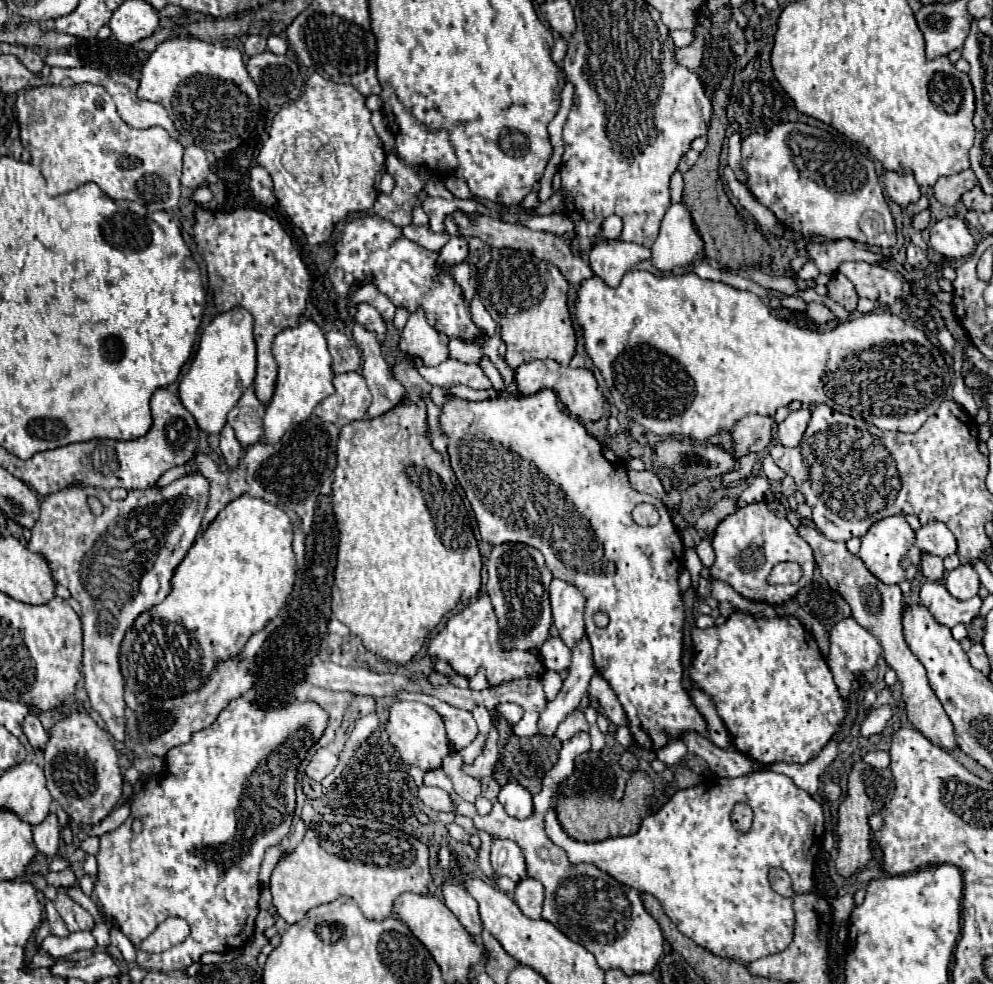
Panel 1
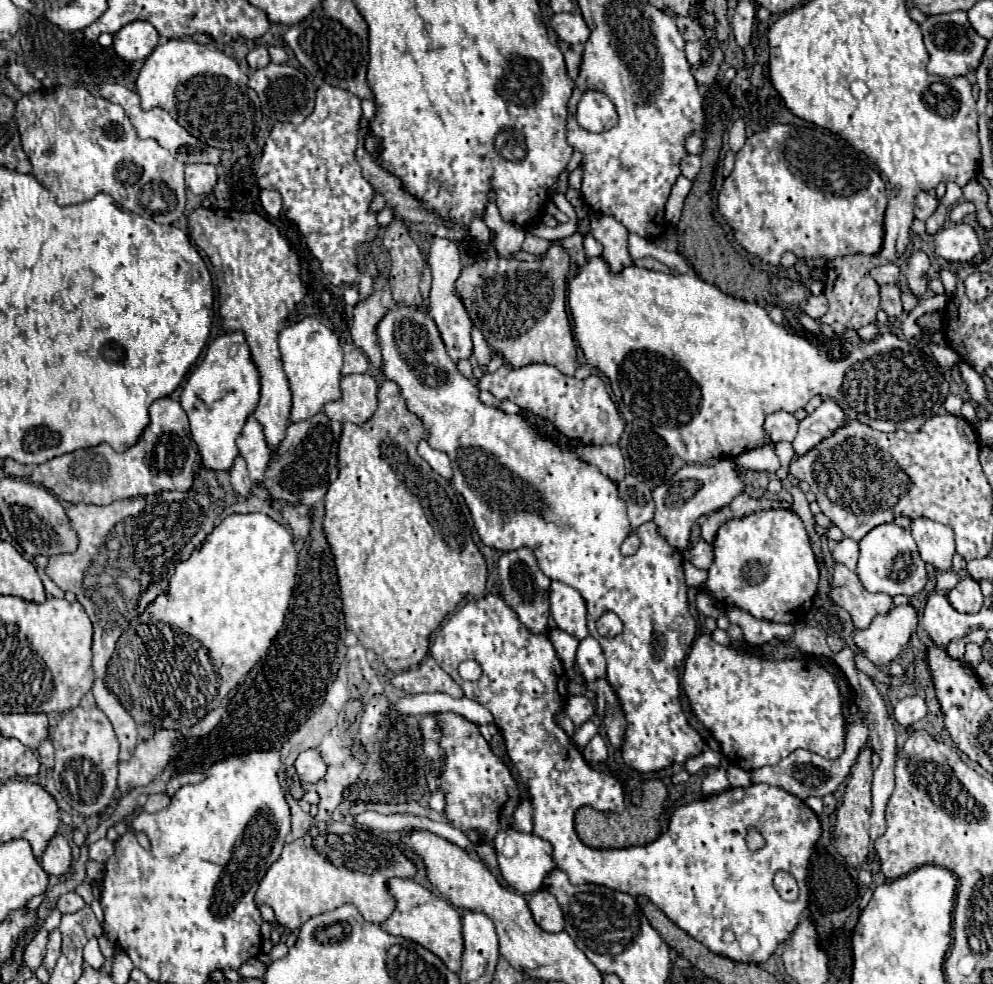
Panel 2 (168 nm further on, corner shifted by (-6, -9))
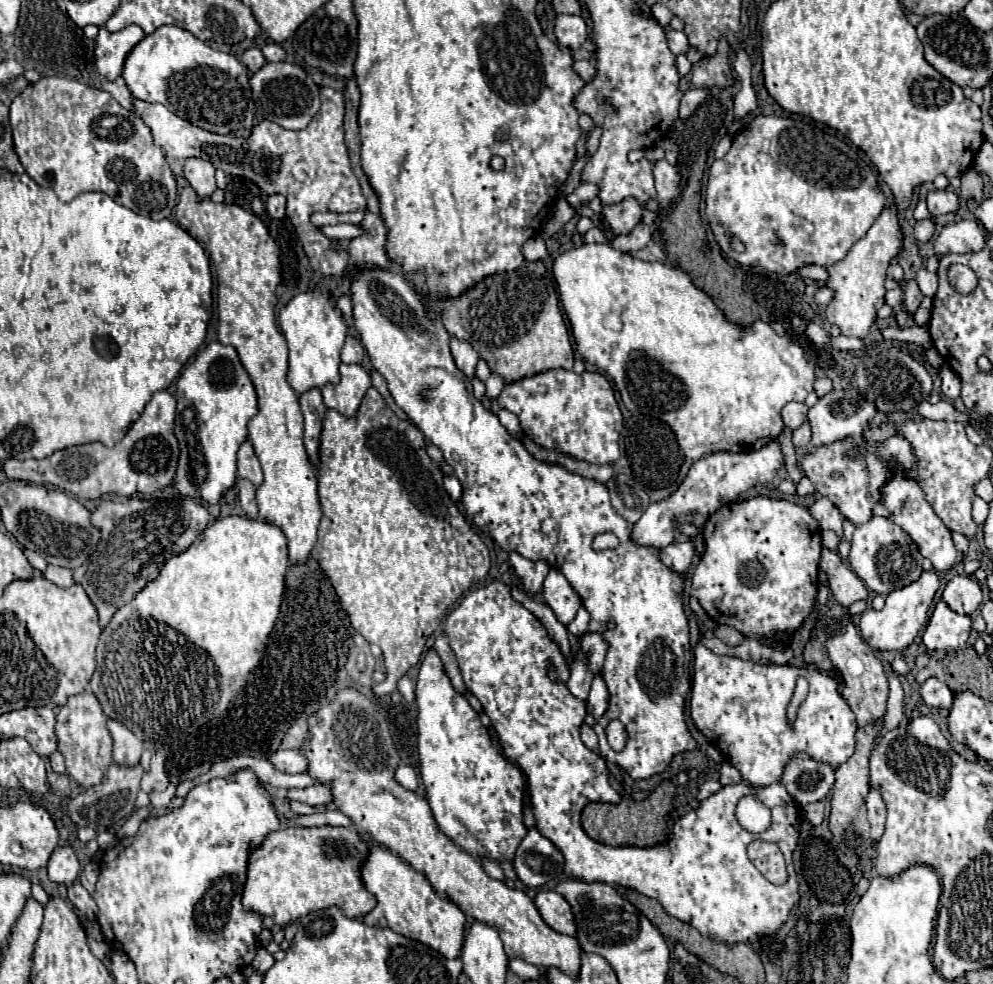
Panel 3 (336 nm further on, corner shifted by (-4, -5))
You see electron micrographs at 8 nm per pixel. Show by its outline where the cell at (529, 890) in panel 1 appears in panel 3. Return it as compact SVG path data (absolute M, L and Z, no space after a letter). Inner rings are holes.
M546 891L546 893L538 893L538 897L534 899L542 919L558 933L564 935L576 935L576 927L574 927L574 913L570 903L556 891Z

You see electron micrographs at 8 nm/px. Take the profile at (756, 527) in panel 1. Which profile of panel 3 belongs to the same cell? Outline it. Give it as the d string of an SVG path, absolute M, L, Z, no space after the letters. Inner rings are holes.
M752 497L752 499L746 499L746 501L726 503L714 515L708 517L708 521L704 525L704 545L706 545L706 549L704 549L702 559L700 559L700 563L698 563L698 567L696 567L694 575L692 575L690 595L700 601L702 609L718 625L730 625L736 631L740 631L744 637L748 637L748 639L760 639L768 647L780 647L780 645L784 645L784 643L774 643L776 641L776 635L798 631L798 627L810 615L810 611L814 607L816 591L818 591L818 563L820 563L820 551L822 551L822 537L820 537L818 521L810 515L810 511L806 507L796 505L796 503L790 503L790 501L784 501L784 499L770 499L770 497Z

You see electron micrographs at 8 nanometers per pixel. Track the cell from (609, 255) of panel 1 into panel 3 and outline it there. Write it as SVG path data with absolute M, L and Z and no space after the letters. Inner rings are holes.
M624 199L622 203L606 205L602 213L606 223L612 227L612 231L616 235L624 235L624 233L630 233L640 223L642 205L636 199Z

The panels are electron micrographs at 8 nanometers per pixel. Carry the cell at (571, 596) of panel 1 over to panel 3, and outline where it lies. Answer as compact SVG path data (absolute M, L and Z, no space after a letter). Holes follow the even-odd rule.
M550 569L550 573L544 579L544 601L554 611L560 623L568 625L580 607L578 593L570 587L566 577L558 569Z

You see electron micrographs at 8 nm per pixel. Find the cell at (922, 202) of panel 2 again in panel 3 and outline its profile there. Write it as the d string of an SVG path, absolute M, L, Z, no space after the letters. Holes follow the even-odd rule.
M944 189L944 191L932 191L928 193L928 209L932 217L946 215L946 213L956 213L962 207L962 199L954 193L954 189Z

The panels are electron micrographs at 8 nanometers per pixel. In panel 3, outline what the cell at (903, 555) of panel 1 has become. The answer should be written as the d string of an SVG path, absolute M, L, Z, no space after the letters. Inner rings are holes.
M872 517L864 525L856 527L850 541L848 561L864 585L880 595L888 595L894 589L902 589L914 583L922 573L922 555L916 543L888 517Z

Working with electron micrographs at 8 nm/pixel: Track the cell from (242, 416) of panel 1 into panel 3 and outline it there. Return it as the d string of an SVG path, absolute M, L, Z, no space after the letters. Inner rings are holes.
M248 441L238 451L238 477L252 481L256 487L260 487L262 481L264 481L260 461L254 455L254 449L252 449L252 445Z

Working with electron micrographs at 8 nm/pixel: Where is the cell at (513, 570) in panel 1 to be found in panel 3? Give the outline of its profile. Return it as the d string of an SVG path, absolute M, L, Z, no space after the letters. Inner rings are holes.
M510 553L510 563L516 569L516 575L520 577L520 583L526 593L536 593L542 589L542 581L550 571L548 563L530 561L518 553Z

